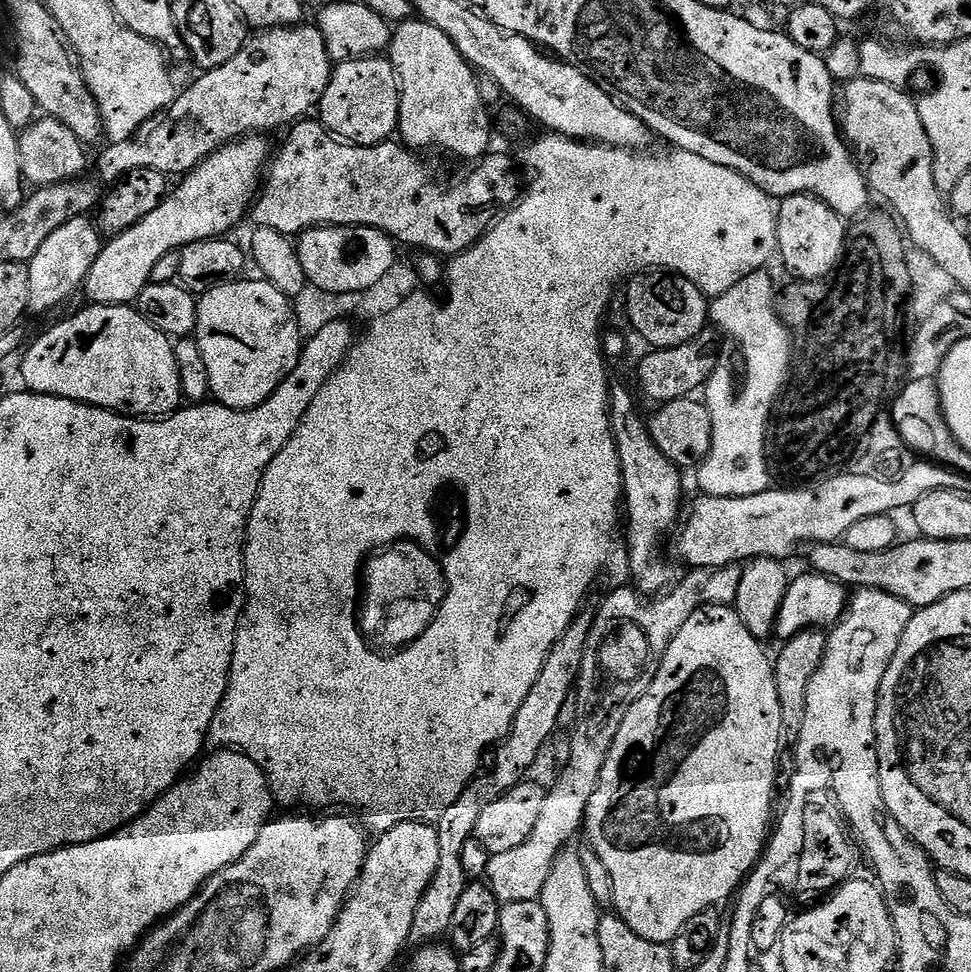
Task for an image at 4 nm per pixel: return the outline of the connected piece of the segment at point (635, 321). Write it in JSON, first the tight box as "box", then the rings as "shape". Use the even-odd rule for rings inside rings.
{"box":[624,270,710,349],"shape":[[[645,270],[633,275],[631,279],[627,281],[627,284],[628,293],[624,296],[624,304],[628,307],[628,320],[636,327],[637,334],[640,335],[646,343],[652,344],[648,346],[651,346],[653,349],[682,346],[686,342],[695,340],[701,332],[709,327],[710,300],[709,297],[704,295],[702,289],[698,286],[694,286],[694,282],[682,278],[674,272]]]}

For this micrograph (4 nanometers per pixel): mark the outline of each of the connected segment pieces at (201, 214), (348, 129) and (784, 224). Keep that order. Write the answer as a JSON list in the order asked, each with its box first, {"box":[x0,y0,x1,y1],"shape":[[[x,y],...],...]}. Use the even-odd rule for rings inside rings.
[{"box":[83,134,270,305],"shape":[[[260,134],[219,148],[208,156],[193,172],[179,181],[180,188],[173,187],[168,195],[142,222],[130,226],[122,234],[111,237],[101,247],[90,274],[84,280],[83,295],[89,296],[92,304],[131,305],[140,297],[140,292],[152,278],[154,265],[171,252],[208,240],[212,236],[223,237],[232,228],[228,216],[240,220],[249,215],[250,209],[262,187],[262,177],[270,164],[268,144]]]},{"box":[318,56,400,148],"shape":[[[368,56],[364,60],[336,64],[318,105],[318,119],[333,136],[350,144],[372,148],[375,144],[391,141],[400,126],[400,81],[397,80],[396,72],[392,69],[391,59]]]},{"box":[776,196,847,281],"shape":[[[785,196],[779,201],[776,213],[778,260],[784,263],[785,270],[792,275],[789,277],[797,281],[831,277],[845,259],[847,238],[845,217],[838,215],[829,204],[816,196]]]}]

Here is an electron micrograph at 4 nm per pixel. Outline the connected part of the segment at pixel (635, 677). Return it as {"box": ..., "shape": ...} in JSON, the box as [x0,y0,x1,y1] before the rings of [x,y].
{"box":[486,564,744,905],"shape":[[[732,564],[729,568],[722,568],[719,570],[692,570],[689,571],[687,574],[688,577],[685,578],[684,581],[681,582],[680,585],[675,588],[675,586],[669,587],[667,591],[665,591],[663,594],[656,594],[653,595],[651,598],[649,598],[647,595],[641,594],[636,591],[635,587],[627,586],[628,588],[620,588],[617,590],[617,592],[612,592],[609,594],[608,597],[605,598],[604,601],[601,602],[600,608],[597,607],[595,609],[596,613],[596,621],[592,624],[592,629],[590,630],[590,634],[588,635],[588,645],[586,646],[586,650],[584,651],[584,657],[582,658],[582,670],[580,671],[580,679],[576,682],[576,687],[574,689],[574,699],[576,701],[576,723],[574,727],[571,729],[570,735],[572,735],[572,741],[568,744],[568,760],[566,756],[566,763],[561,767],[560,769],[560,776],[556,779],[555,784],[552,785],[551,788],[547,789],[544,801],[542,802],[542,814],[540,817],[538,817],[538,826],[534,826],[534,834],[530,834],[530,838],[526,838],[526,842],[522,842],[522,846],[518,846],[514,850],[506,850],[506,854],[492,854],[492,857],[490,858],[490,866],[488,867],[488,875],[486,877],[486,883],[489,888],[492,889],[492,892],[495,896],[500,899],[501,905],[509,904],[510,902],[530,902],[531,900],[539,900],[540,895],[542,894],[542,890],[546,886],[546,880],[550,878],[550,868],[554,866],[554,858],[558,858],[558,854],[564,849],[569,847],[573,843],[572,839],[576,836],[576,831],[579,833],[581,829],[584,827],[584,815],[586,814],[586,806],[590,806],[590,798],[594,798],[594,790],[598,786],[598,782],[602,778],[602,766],[606,766],[606,758],[610,754],[610,746],[614,746],[614,734],[618,734],[618,726],[622,726],[622,718],[626,718],[626,714],[630,710],[630,706],[634,706],[634,702],[638,702],[638,698],[642,698],[642,694],[646,694],[646,690],[650,686],[650,682],[654,682],[654,678],[658,674],[658,670],[660,669],[660,663],[662,662],[662,658],[666,654],[666,650],[670,646],[670,642],[673,640],[673,638],[678,634],[678,630],[682,630],[682,626],[686,626],[686,618],[690,618],[690,614],[694,614],[697,610],[697,608],[701,607],[701,605],[705,604],[726,604],[729,606],[735,605],[736,599],[738,598],[738,582],[742,582],[742,574],[744,573],[744,568],[741,567],[740,564]]]}

